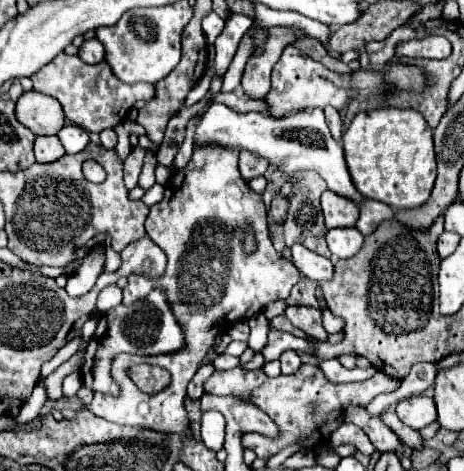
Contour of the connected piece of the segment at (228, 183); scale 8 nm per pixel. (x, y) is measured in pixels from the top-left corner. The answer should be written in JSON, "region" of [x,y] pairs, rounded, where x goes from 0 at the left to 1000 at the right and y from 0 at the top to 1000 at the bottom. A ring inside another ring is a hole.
{"region":[[[418,306],[418,327],[409,335],[409,344],[401,348],[401,357],[375,365],[358,391],[358,416],[332,433],[323,442],[323,454],[315,463],[315,497],[328,505],[332,518],[341,518],[358,548],[362,561],[349,577],[345,590],[315,590],[302,582],[280,582],[276,586],[276,603],[267,611],[267,645],[284,645],[297,633],[310,633],[323,611],[349,611],[362,628],[362,641],[375,654],[375,671],[384,675],[388,692],[397,696],[401,709],[401,743],[384,747],[384,752],[353,752],[353,756],[323,756],[323,760],[297,760],[289,752],[254,752],[241,764],[241,807],[254,811],[259,820],[259,837],[241,841],[241,837],[220,837],[220,832],[203,832],[198,854],[185,862],[203,883],[224,887],[233,896],[246,900],[280,900],[280,904],[315,904],[328,913],[349,913],[349,917],[379,917],[379,921],[401,921],[405,917],[405,879],[397,870],[397,841],[401,841],[401,820],[414,807],[414,798],[422,794],[422,786],[431,781],[435,764],[444,760],[444,747],[457,739],[461,718],[474,705],[487,705],[487,696],[496,692],[487,671],[534,671],[543,675],[547,667],[565,662],[569,650],[586,637],[616,637],[625,624],[625,611],[647,594],[647,577],[642,569],[612,552],[586,522],[582,501],[578,501],[578,480],[573,480],[573,442],[565,429],[565,416],[556,408],[547,408],[526,378],[517,374],[513,361],[513,318],[509,314],[487,314],[487,310],[470,310],[470,306],[435,306],[422,310]],[[534,471],[547,493],[552,493],[552,514],[556,514],[556,535],[530,544],[522,535],[522,493],[517,493],[517,476]],[[289,773],[332,773],[332,777],[349,777],[371,794],[371,815],[349,828],[345,837],[302,837],[297,820],[272,798],[272,786]]]}

